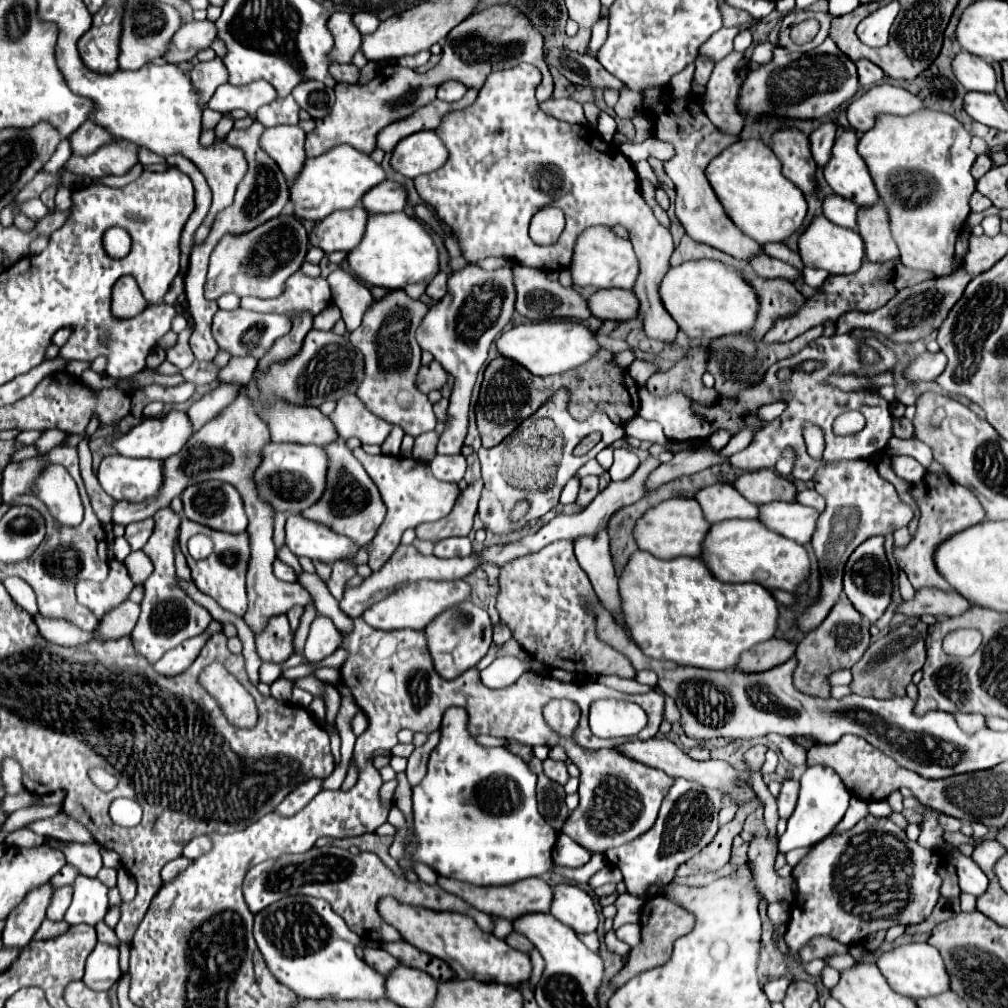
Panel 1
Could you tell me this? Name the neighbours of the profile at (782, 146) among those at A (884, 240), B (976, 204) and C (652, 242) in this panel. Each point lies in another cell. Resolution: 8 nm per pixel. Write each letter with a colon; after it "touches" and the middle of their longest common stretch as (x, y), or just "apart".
A: apart
B: apart
C: apart

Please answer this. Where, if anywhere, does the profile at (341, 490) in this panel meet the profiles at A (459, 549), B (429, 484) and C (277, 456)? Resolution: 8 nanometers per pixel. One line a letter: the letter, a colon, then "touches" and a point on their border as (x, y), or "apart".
A: apart
B: touches (378, 491)
C: touches (325, 482)

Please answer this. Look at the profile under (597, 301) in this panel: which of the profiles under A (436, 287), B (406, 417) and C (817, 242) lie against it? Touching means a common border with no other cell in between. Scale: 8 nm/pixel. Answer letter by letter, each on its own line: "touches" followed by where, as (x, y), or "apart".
A: apart
B: apart
C: apart

